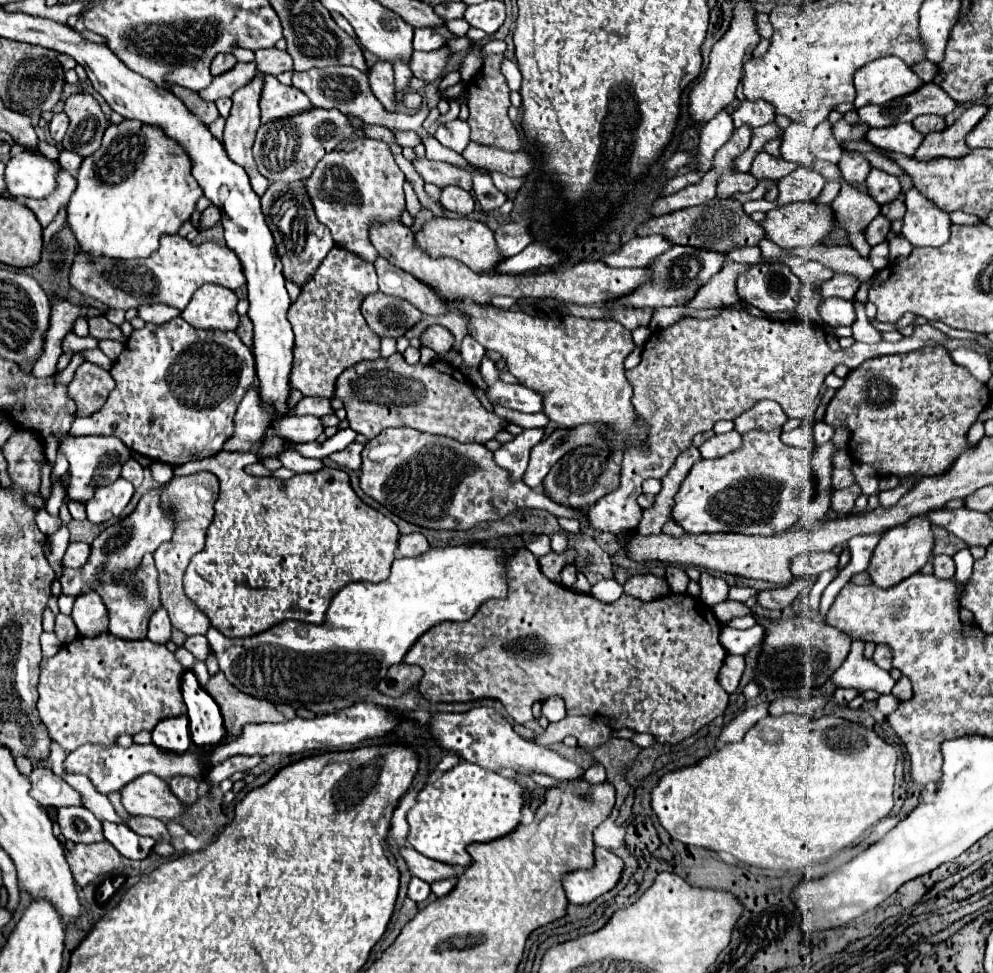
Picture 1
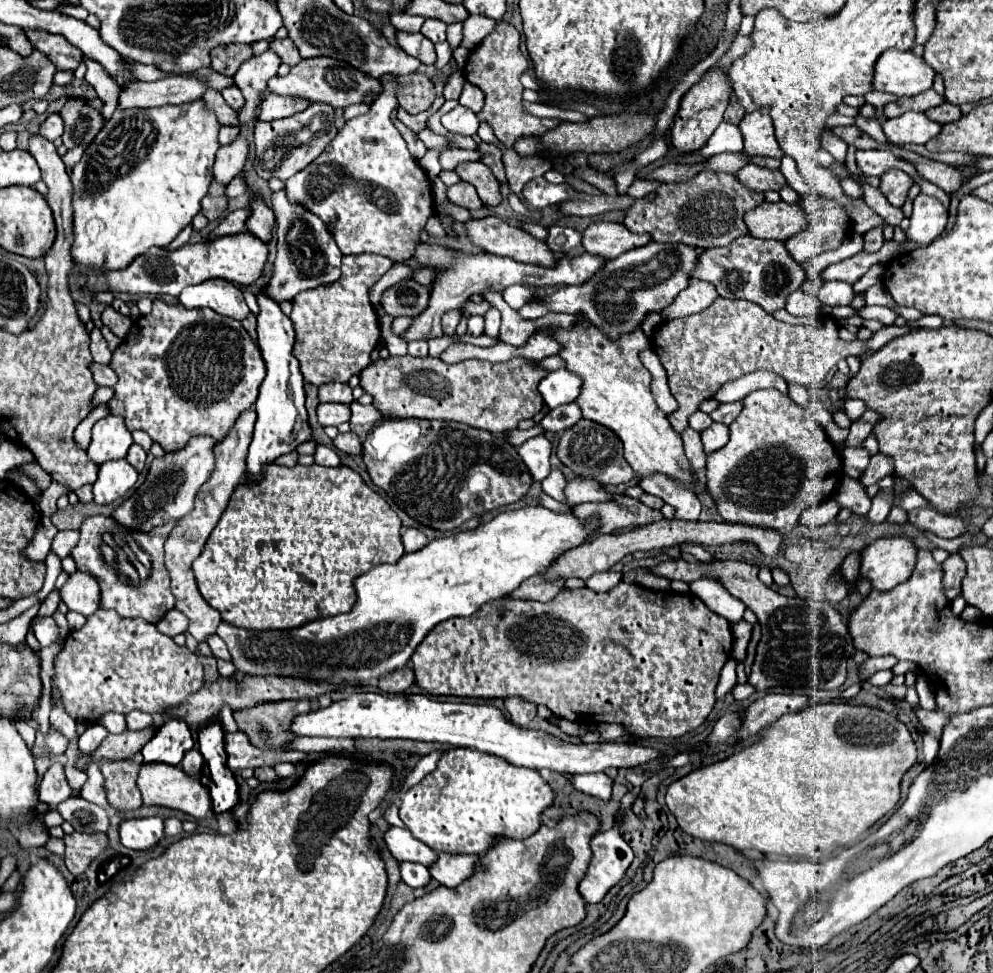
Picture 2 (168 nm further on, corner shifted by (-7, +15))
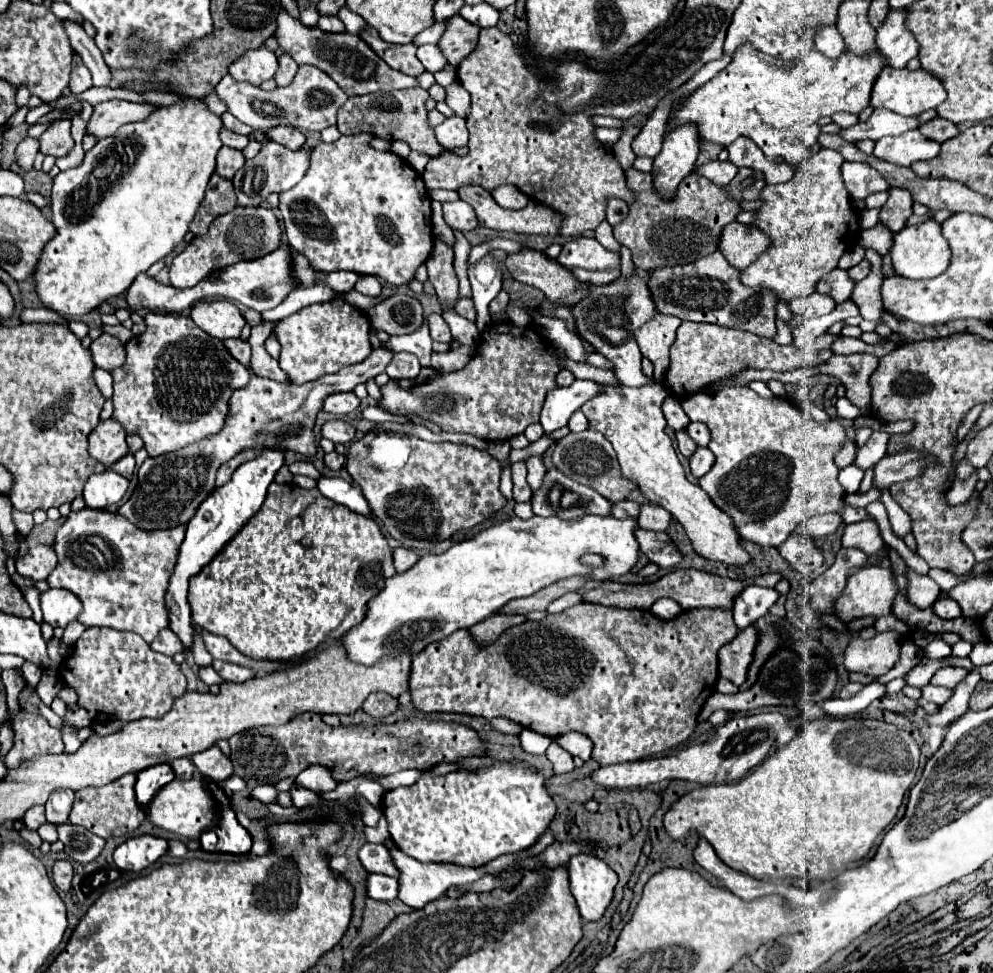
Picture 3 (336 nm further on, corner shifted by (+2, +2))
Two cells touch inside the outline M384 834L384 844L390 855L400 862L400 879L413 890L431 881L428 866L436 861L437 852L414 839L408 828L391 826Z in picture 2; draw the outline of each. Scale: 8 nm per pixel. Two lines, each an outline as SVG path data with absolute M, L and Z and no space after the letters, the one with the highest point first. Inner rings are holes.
M391 826L384 834L384 844L390 855L399 861L414 862L428 867L436 861L437 852L424 843L414 839L408 828Z
M414 862L400 863L400 879L405 885L409 885L413 890L424 887L431 881L430 872L425 865Z

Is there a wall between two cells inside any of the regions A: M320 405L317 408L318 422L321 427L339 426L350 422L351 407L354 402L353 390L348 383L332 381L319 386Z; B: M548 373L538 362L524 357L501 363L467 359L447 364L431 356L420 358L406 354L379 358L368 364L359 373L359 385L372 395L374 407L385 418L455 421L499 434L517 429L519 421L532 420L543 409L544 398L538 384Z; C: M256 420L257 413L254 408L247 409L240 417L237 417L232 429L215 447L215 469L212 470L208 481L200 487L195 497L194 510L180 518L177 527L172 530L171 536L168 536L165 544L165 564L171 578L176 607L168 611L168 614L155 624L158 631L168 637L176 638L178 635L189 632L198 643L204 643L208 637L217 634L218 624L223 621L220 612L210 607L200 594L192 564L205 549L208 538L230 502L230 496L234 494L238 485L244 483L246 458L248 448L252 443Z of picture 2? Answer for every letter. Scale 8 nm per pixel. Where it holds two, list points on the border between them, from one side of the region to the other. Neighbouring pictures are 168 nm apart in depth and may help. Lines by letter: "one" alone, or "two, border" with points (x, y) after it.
A: two, border (320, 402), (332, 401), (349, 404)
B: one
C: two, border (175, 609), (177, 608), (187, 618), (187, 631)

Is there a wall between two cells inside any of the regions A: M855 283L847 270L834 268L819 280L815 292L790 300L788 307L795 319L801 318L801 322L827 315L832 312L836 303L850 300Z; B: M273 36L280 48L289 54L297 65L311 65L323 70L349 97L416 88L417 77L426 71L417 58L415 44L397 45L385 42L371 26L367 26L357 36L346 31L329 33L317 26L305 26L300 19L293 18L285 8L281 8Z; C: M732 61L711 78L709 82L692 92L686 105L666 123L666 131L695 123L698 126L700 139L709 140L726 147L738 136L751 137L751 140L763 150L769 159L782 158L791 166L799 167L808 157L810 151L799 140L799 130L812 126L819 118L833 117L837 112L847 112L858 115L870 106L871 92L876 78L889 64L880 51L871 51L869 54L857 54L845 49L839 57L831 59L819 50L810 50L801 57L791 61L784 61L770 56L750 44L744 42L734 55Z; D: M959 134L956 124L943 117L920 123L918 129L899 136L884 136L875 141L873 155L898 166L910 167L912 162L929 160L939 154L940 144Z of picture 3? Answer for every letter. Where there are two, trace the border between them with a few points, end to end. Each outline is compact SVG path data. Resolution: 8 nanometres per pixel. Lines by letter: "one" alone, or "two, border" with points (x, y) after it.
A: two, border (815, 291), (829, 295), (836, 302)
B: two, border (360, 35), (390, 67), (416, 77)
C: one
D: two, border (918, 129), (924, 136), (934, 139), (939, 144)

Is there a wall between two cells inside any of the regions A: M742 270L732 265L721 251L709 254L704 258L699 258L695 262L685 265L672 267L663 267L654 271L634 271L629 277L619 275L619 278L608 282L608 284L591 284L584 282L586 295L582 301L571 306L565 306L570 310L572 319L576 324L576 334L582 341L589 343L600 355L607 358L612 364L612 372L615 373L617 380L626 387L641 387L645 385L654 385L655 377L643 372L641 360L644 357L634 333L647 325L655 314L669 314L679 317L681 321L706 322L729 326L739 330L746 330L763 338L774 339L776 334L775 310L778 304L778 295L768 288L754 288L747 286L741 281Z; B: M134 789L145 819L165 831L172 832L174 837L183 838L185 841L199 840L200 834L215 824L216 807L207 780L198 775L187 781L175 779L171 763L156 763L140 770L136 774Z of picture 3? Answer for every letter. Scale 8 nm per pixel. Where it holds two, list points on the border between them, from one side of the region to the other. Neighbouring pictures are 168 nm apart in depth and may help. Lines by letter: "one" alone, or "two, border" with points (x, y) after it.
A: two, border (652, 271), (649, 277), (649, 288), (658, 312)
B: two, border (174, 779), (163, 785), (152, 796), (143, 812)

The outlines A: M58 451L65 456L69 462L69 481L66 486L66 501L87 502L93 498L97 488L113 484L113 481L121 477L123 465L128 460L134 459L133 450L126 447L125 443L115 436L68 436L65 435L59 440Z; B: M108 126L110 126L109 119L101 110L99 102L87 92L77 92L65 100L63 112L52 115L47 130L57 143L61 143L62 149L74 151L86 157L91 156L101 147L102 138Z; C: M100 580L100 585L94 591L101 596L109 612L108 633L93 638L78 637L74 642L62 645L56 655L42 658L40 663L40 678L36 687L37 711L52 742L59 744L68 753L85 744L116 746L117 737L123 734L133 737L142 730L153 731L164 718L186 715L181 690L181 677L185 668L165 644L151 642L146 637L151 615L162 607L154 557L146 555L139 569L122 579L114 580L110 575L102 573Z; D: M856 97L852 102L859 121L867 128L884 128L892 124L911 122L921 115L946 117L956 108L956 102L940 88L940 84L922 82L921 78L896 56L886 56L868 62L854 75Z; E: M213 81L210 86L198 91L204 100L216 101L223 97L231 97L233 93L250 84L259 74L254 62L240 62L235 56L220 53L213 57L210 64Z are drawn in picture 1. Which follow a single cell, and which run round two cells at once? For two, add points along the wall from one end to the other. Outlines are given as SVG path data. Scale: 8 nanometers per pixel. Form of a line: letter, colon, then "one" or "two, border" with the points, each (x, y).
A: one
B: two, border (64, 111), (68, 117), (68, 125), (61, 143)
C: two, border (108, 633), (110, 632), (125, 639), (145, 638)
D: two, border (923, 84), (898, 98), (890, 99), (884, 103), (863, 105), (856, 110)
E: two, border (237, 61), (229, 69), (213, 77)

